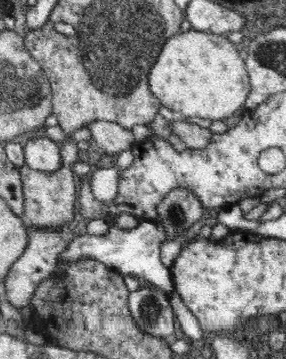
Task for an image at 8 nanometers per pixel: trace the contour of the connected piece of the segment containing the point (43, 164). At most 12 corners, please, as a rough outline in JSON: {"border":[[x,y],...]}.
{"border":[[48,137],[28,139],[26,163],[34,171],[60,173],[62,147]]}

